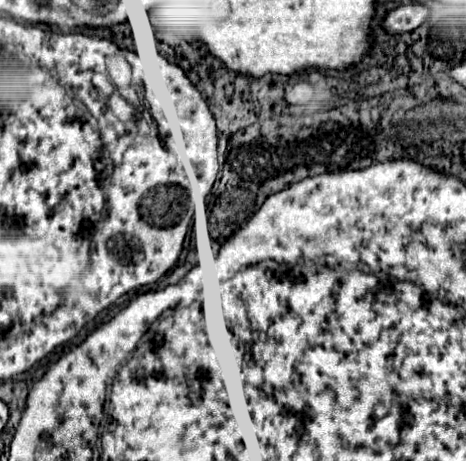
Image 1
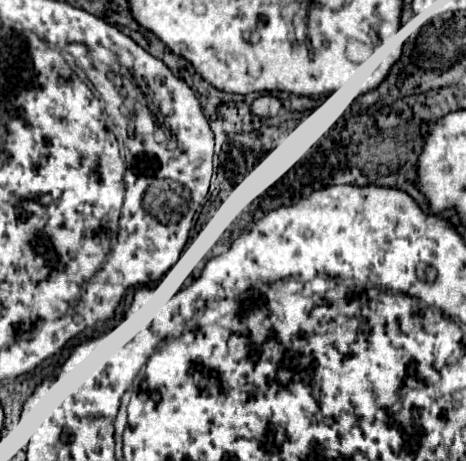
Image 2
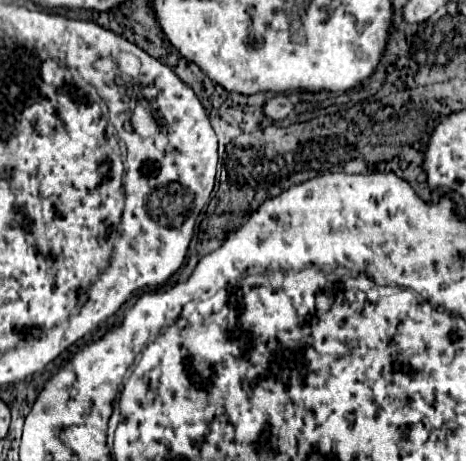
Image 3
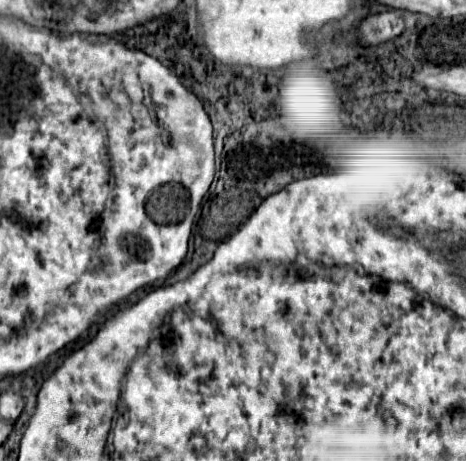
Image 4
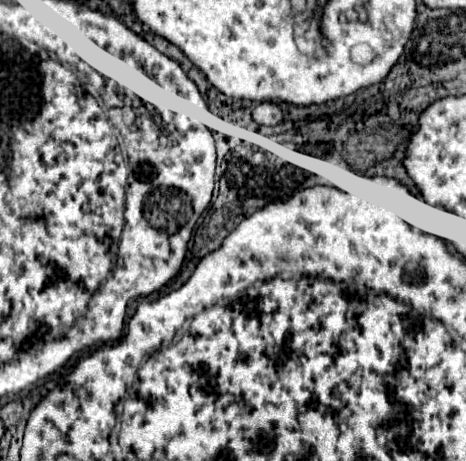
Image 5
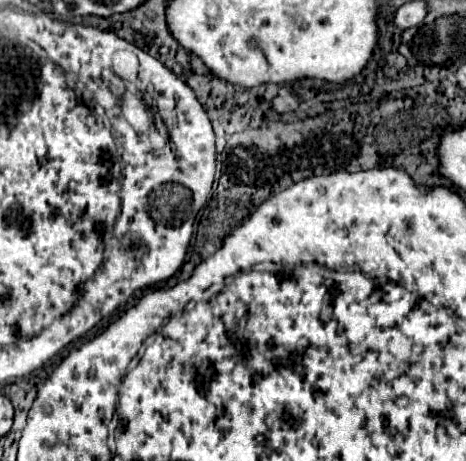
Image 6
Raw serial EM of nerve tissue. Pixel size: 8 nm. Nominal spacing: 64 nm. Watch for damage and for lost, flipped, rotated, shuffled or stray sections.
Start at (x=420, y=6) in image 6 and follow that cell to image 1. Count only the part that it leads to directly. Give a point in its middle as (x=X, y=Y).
(x=405, y=18)

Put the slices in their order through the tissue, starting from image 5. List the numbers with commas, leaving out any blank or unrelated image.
5, 2, 3, 6, 1, 4

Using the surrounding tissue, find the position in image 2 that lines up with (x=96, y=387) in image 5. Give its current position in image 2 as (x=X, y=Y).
(x=105, y=386)

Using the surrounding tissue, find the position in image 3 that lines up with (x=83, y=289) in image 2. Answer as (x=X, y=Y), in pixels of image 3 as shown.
(x=89, y=295)

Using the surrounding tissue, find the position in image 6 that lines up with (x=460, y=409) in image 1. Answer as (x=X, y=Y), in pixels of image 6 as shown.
(x=442, y=415)

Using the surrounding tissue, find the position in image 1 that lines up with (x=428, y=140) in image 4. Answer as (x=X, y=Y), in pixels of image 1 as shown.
(x=437, y=137)

